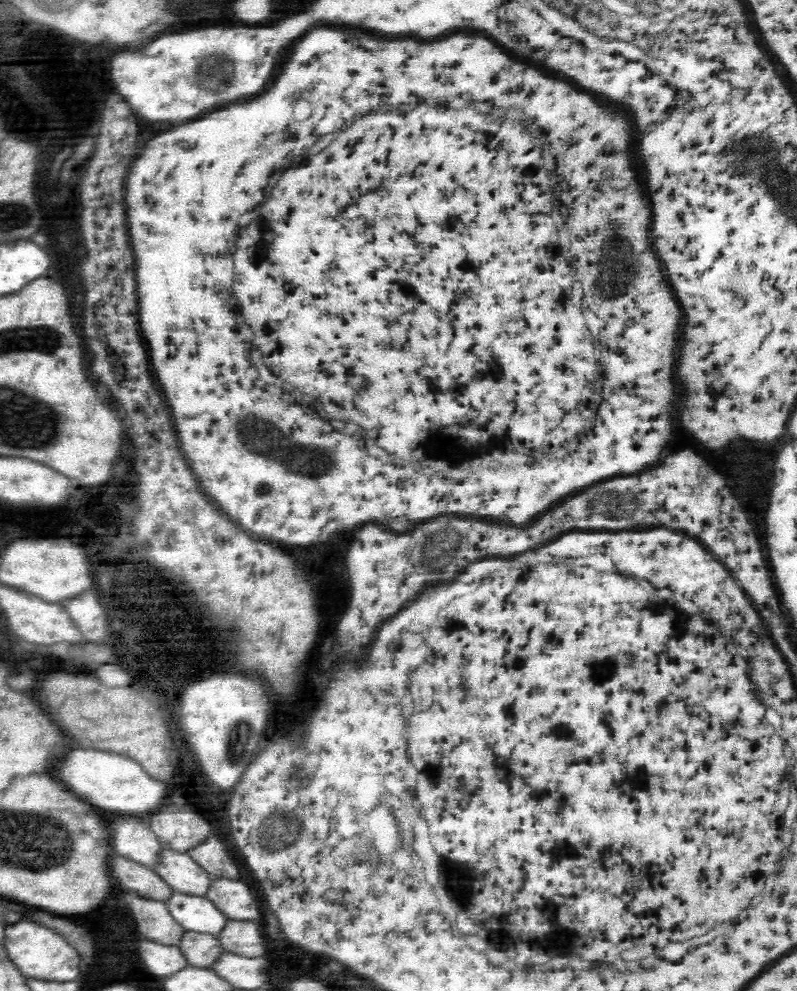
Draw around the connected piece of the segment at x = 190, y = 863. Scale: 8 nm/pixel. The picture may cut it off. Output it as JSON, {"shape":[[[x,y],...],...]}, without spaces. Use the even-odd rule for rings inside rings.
{"shape":[[[163,849],[159,864],[153,871],[162,877],[173,891],[196,896],[205,896],[211,885],[210,874],[186,853]]]}

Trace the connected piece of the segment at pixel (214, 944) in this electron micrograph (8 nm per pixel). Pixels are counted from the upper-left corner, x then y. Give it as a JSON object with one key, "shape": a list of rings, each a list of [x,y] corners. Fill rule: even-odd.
{"shape":[[[192,931],[183,932],[178,948],[188,965],[207,969],[211,968],[220,953],[224,953],[217,937]]]}

